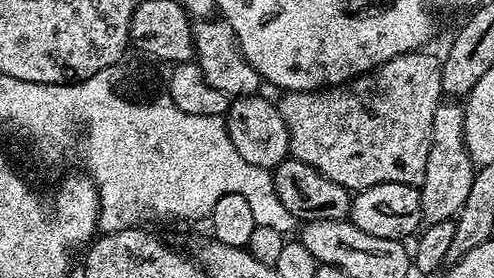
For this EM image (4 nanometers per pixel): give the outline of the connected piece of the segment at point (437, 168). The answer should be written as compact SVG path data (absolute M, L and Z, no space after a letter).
M452 98L445 99L434 110L432 145L430 146L430 154L426 158L426 178L418 185L422 210L424 211L423 219L428 224L450 220L458 215L462 210L462 202L466 202L466 197L470 195L470 186L476 177L476 169L470 154L464 148L464 105Z

